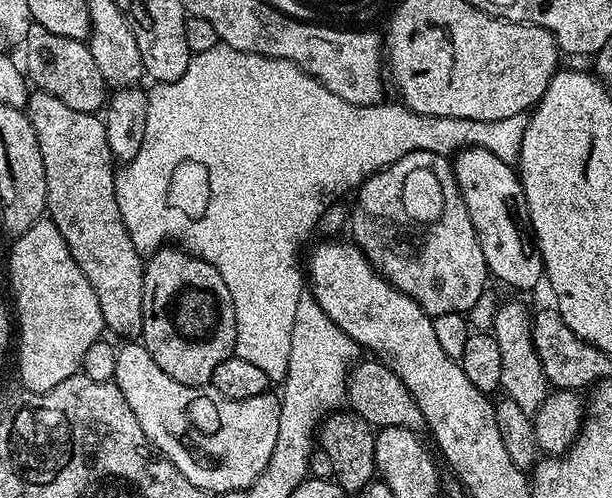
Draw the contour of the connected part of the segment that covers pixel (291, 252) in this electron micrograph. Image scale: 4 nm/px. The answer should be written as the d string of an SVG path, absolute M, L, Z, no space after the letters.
M219 43L218 46L212 49L207 49L205 53L190 56L190 64L188 69L184 69L184 77L180 77L180 81L172 81L171 83L154 83L148 91L148 125L144 133L144 145L140 145L140 153L136 153L136 157L131 163L125 164L117 172L114 188L116 189L116 205L120 205L120 217L124 221L124 225L128 229L128 233L132 237L132 245L136 245L136 249L141 251L143 256L149 257L154 254L160 247L165 247L170 244L180 245L183 251L189 251L191 255L200 257L204 261L208 261L208 265L212 265L216 269L216 273L220 273L220 277L224 277L224 285L228 285L228 293L232 293L232 301L236 309L236 345L234 346L234 354L244 357L244 361L250 362L252 365L258 366L265 375L271 377L285 376L288 369L288 353L292 350L292 321L296 321L296 305L300 301L300 297L304 293L304 267L300 262L300 255L298 259L298 250L302 247L302 242L310 235L310 230L317 228L322 222L322 214L332 206L339 202L342 195L349 196L355 189L361 187L362 182L376 171L382 170L384 167L392 166L396 161L400 161L400 157L404 157L413 151L431 151L437 155L449 156L451 153L457 153L464 147L479 147L480 149L488 149L488 153L496 153L496 157L500 157L500 161L514 165L517 164L520 157L520 145L524 141L524 129L526 128L526 115L517 115L516 117L504 117L504 121L468 121L464 117L436 117L435 115L418 115L414 111L407 109L406 104L401 101L389 103L383 101L376 103L372 107L365 107L364 105L352 105L348 101L344 101L340 97L336 97L336 93L332 93L327 89L318 79L312 78L306 72L301 71L294 63L289 63L283 59L269 59L263 55L253 55L252 53L244 53L240 49L232 49L226 43Z

